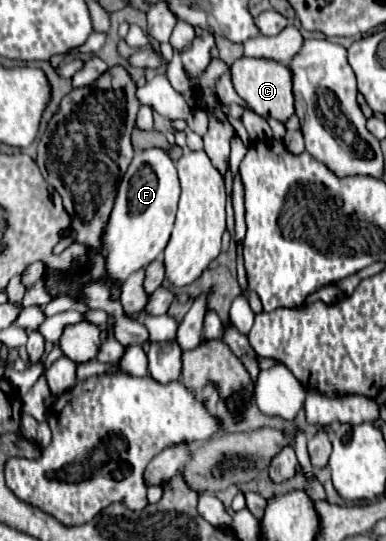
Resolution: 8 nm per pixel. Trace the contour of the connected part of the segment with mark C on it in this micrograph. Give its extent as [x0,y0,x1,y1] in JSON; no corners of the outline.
[231,58,295,122]

